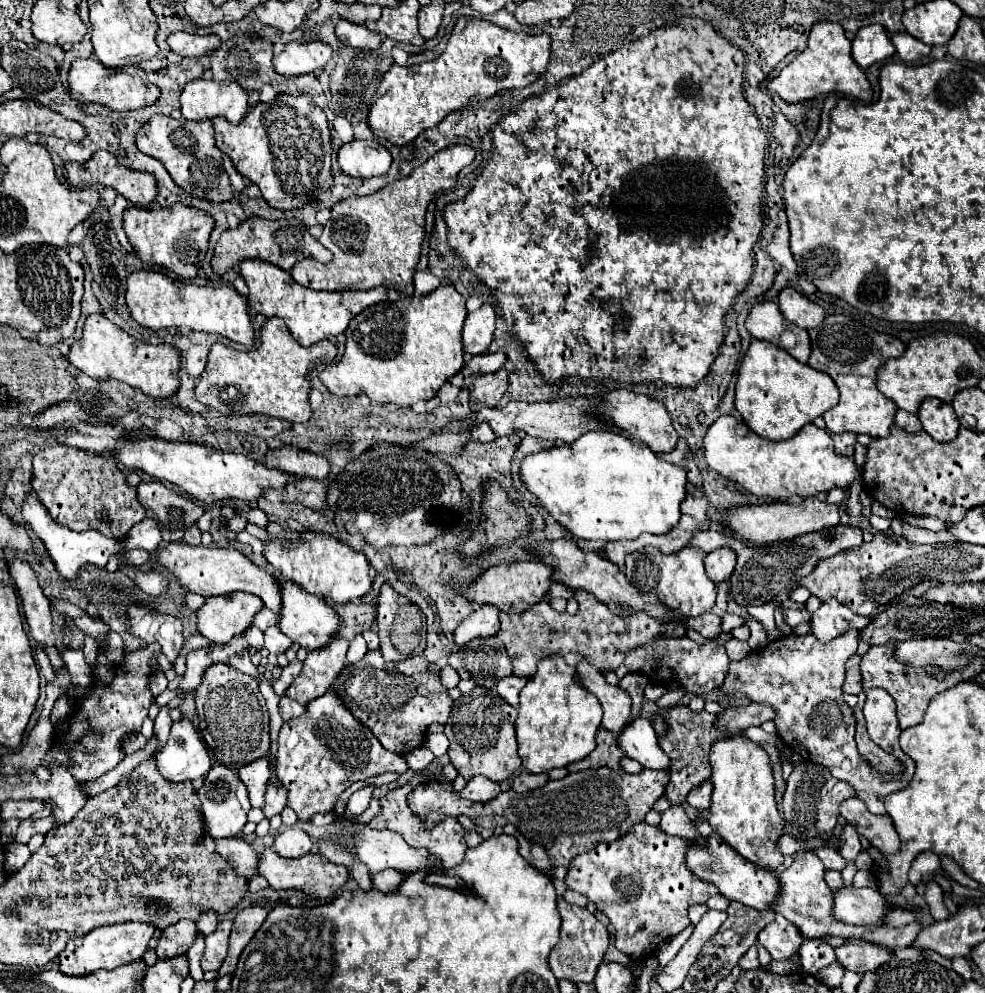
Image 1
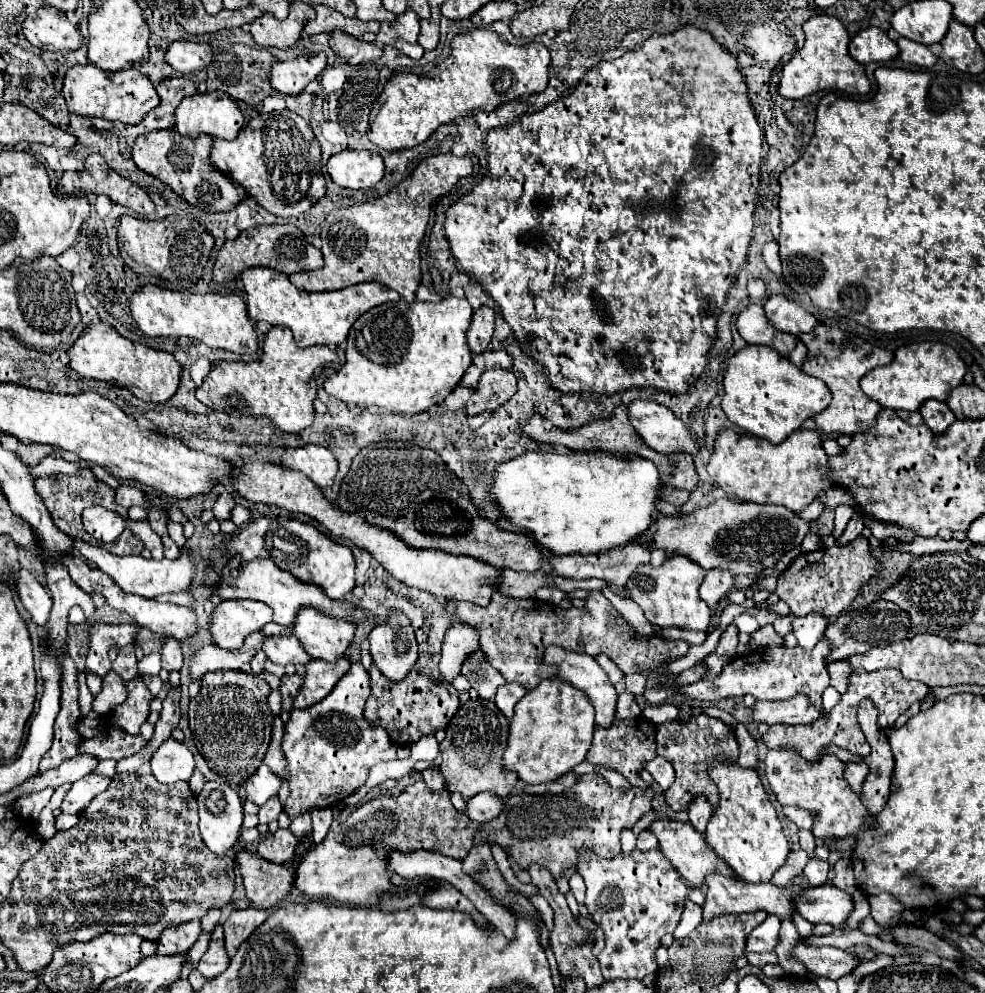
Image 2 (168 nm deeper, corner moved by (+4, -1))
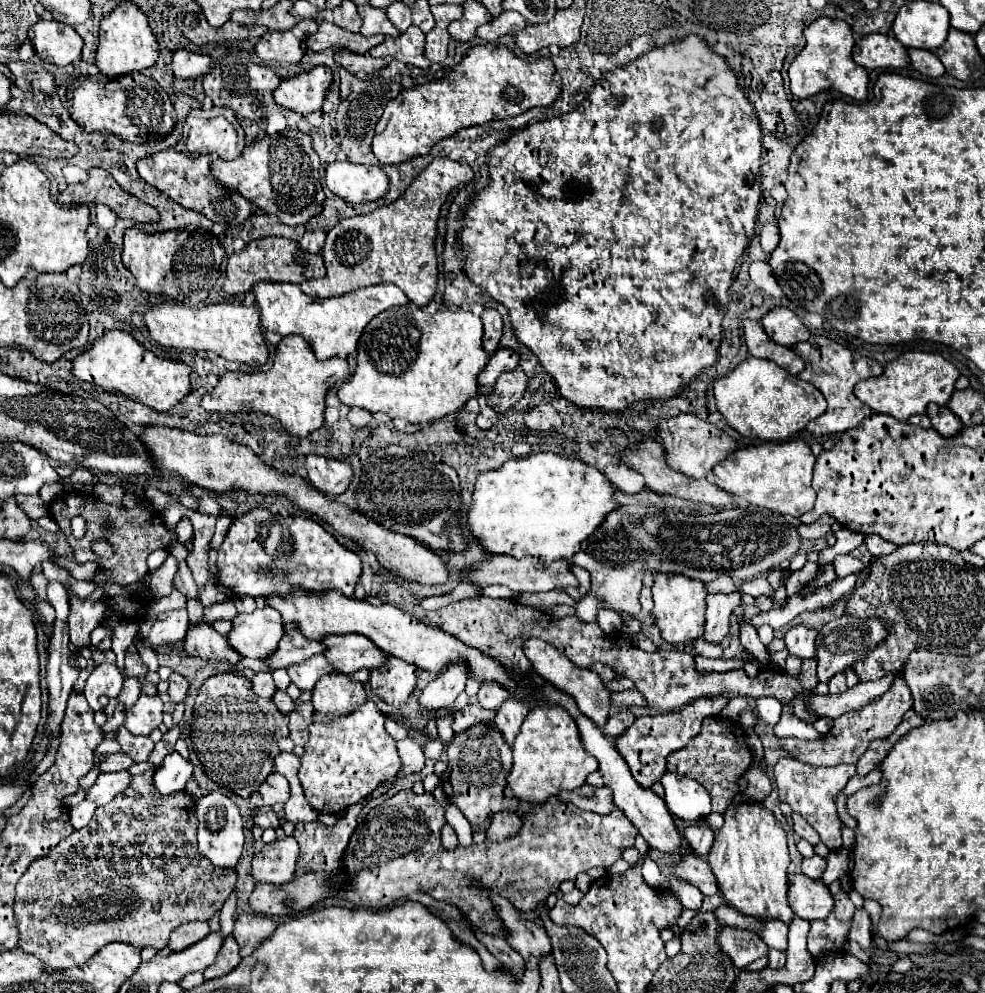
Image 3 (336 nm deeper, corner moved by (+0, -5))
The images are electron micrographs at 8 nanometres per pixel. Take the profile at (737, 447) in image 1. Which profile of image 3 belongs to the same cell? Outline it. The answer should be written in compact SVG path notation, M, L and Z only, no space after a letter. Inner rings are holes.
M786 441L786 443L762 443L752 447L742 447L732 453L724 463L714 467L716 485L736 497L746 499L756 507L770 509L774 513L788 513L792 517L800 517L810 511L816 499L812 489L812 467L816 459L810 447L802 441Z

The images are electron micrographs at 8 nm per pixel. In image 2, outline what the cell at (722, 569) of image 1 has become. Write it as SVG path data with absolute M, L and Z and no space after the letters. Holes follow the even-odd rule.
M708 571L700 585L700 595L712 609L716 609L716 603L732 589L732 585L734 577L728 571Z

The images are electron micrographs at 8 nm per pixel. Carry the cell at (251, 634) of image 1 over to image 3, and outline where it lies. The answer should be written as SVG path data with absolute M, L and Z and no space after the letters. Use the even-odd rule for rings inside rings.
M258 673L252 679L252 691L256 697L272 697L276 693L276 685L272 673Z

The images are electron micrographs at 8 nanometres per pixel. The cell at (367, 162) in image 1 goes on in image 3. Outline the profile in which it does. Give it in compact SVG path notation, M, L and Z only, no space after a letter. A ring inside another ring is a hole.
M334 161L326 167L326 187L350 203L378 201L388 191L388 177L380 167Z

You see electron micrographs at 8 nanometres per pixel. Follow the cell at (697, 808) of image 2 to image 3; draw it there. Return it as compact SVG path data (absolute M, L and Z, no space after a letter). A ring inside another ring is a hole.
M690 825L686 831L684 831L684 839L688 841L688 847L694 855L698 857L706 857L710 847L712 847L712 841L714 841L714 831L708 829L708 827L698 827L698 825Z

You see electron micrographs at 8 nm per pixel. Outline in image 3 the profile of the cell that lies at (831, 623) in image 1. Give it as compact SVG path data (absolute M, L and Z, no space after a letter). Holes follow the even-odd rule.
M798 625L784 635L784 645L788 649L788 655L794 655L798 659L812 659L816 655L814 639L816 639L814 629Z

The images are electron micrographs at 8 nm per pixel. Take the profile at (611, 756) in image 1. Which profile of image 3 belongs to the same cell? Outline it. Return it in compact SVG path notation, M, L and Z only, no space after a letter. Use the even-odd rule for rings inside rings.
M714 697L714 699L696 699L682 709L658 713L652 717L638 717L634 725L620 737L616 737L616 749L626 759L634 779L642 787L652 787L660 777L666 773L666 757L668 753L682 749L688 741L698 735L704 717L716 717L728 705L728 697Z

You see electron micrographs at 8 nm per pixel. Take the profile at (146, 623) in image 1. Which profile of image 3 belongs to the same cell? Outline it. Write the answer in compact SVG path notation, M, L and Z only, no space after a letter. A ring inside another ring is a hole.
M172 673L170 679L168 679L168 683L170 683L168 695L170 695L172 703L182 703L186 699L186 695L188 695L190 683L182 675L178 675L178 673Z

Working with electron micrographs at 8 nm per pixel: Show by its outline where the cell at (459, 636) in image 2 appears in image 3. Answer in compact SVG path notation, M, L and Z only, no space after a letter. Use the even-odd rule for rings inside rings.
M452 663L440 677L430 681L420 693L420 713L430 715L438 709L450 709L456 697L464 691L468 671L464 663Z

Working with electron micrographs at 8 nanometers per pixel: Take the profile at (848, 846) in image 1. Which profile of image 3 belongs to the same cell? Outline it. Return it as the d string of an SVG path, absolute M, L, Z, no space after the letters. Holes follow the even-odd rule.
M846 891L834 897L834 909L824 919L824 923L810 923L808 951L814 959L826 953L844 953L844 943L850 933L850 923L856 907L848 899Z

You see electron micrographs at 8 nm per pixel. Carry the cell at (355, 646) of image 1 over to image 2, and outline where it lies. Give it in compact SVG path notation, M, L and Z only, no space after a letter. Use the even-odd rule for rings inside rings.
M354 661L350 665L350 673L346 673L340 681L338 681L338 687L334 687L334 691L330 691L330 695L326 695L326 699L322 699L322 703L316 703L314 707L306 707L306 711L302 709L292 709L290 711L290 721L284 725L284 739L282 739L282 751L284 751L284 757L286 757L286 771L288 771L288 785L290 785L290 795L284 803L284 813L290 817L290 819L296 819L298 815L302 813L308 813L308 811L314 811L314 809L320 809L320 807L330 807L332 803L336 805L338 801L346 799L350 793L354 793L368 777L368 769L380 761L394 761L396 759L396 745L392 743L392 739L388 737L388 733L380 727L372 727L366 719L364 719L364 703L370 695L370 679L368 679L368 671L362 667L360 661Z

